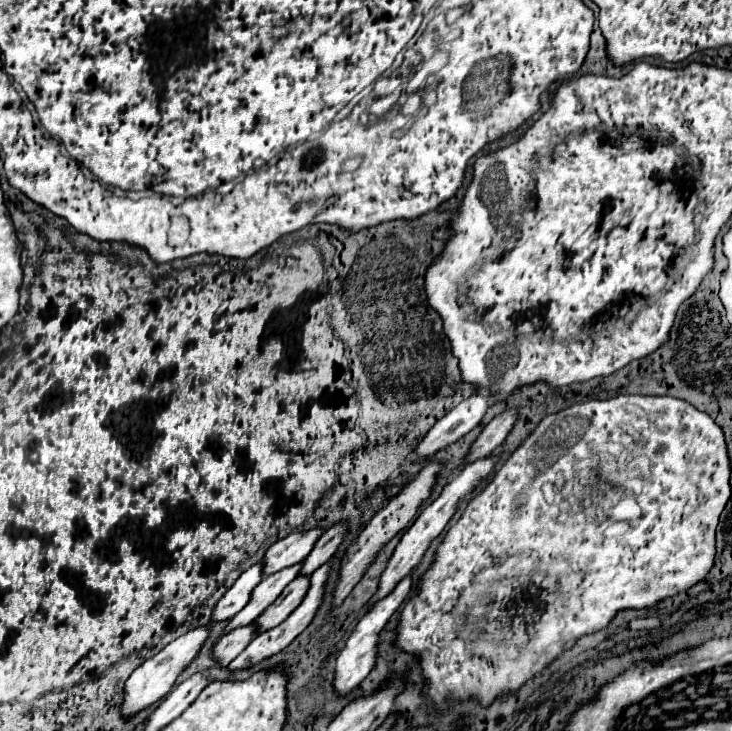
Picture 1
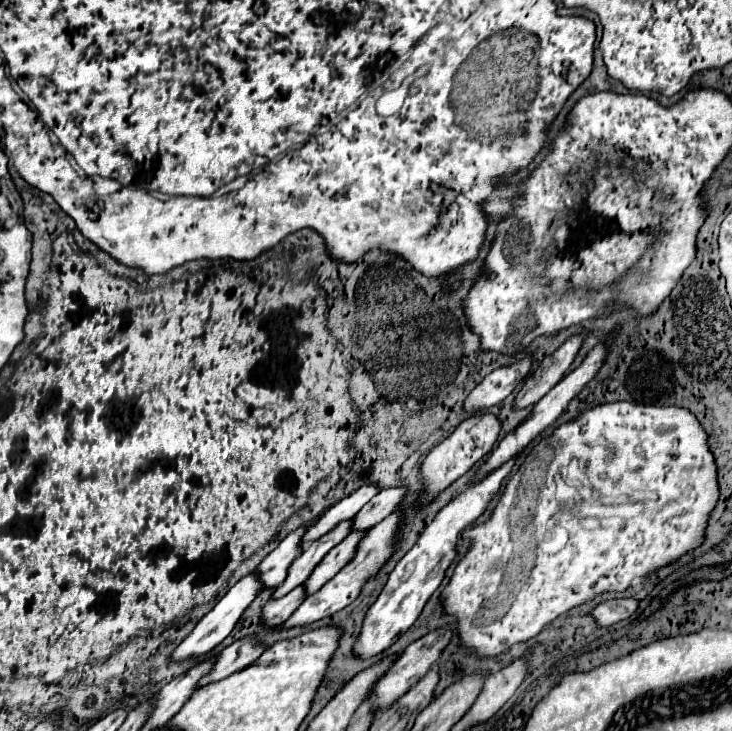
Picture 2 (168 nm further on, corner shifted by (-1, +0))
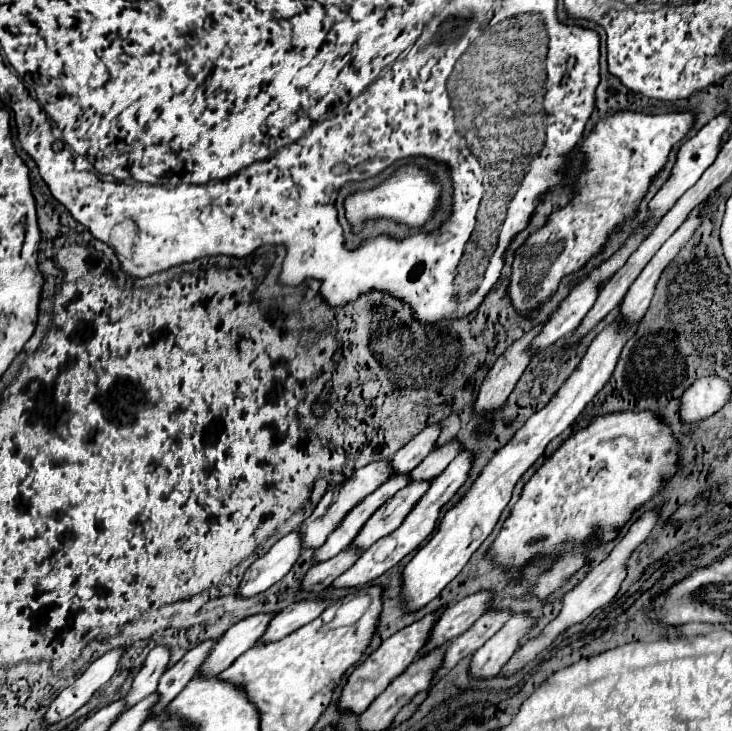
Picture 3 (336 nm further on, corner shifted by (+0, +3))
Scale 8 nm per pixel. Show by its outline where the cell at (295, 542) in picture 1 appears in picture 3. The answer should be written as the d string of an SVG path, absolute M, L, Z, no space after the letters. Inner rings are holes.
M438 424L426 426L404 448L400 448L396 452L396 456L392 458L396 474L404 474L404 472L410 472L412 468L416 468L430 454L430 450L434 450L438 436L440 436L440 426Z

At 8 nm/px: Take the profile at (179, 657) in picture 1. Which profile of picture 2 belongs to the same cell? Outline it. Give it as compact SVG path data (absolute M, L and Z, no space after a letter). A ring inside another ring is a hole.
M249 573L247 577L243 577L239 583L235 583L227 593L225 597L195 625L195 629L171 651L171 661L187 661L187 659L197 659L197 657L203 657L207 655L209 651L213 651L235 627L235 623L239 621L241 613L245 611L245 607L259 595L261 591L261 583L257 579L255 573Z

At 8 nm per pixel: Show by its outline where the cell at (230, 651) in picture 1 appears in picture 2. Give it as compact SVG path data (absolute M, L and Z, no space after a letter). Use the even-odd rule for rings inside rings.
M295 587L285 597L277 599L277 601L269 601L261 611L261 619L263 619L261 625L265 625L267 629L281 625L303 603L303 599L305 599L303 587Z

